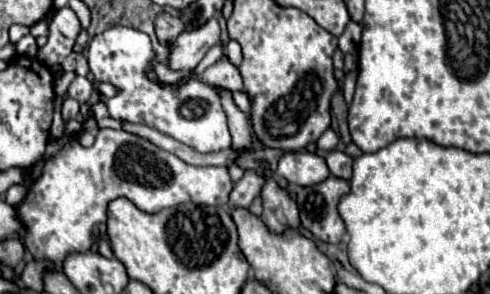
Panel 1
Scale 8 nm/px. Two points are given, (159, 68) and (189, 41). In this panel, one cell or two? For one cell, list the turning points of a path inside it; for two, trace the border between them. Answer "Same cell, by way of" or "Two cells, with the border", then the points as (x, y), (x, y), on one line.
Two cells, with the border (165, 61), (166, 66), (168, 66), (168, 68), (170, 68), (170, 70), (173, 70), (174, 72), (192, 70)

